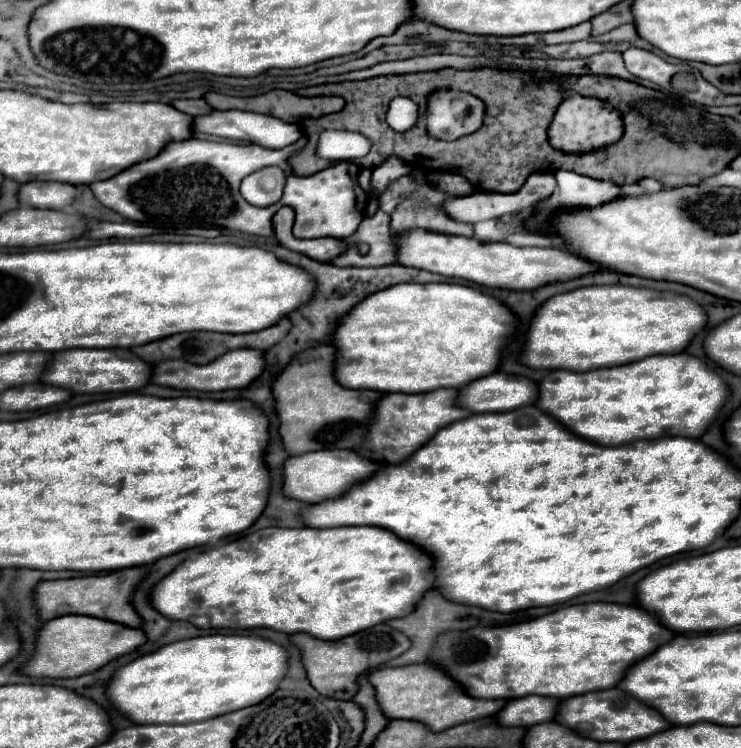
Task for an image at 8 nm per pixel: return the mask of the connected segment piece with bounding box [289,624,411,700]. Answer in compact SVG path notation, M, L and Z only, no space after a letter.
M377 624L373 628L361 630L353 636L345 636L341 640L317 640L309 634L291 634L289 642L295 644L301 652L301 662L303 662L305 674L309 678L309 684L321 696L339 698L339 700L353 698L353 692L357 692L357 676L359 674L401 656L411 646L409 638L405 638L401 632L393 630L387 624Z

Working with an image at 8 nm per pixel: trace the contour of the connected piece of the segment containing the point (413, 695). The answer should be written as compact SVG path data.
M411 664L403 668L381 668L369 674L369 682L375 688L375 700L389 720L415 720L425 724L431 732L441 732L445 728L479 720L491 714L497 714L505 700L473 700L469 698L463 688L433 668L431 664Z

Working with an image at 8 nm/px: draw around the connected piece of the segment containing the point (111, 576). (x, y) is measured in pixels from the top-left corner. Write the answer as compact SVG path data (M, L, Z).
M143 568L119 570L99 576L81 576L81 578L69 578L69 580L45 580L35 586L35 604L37 614L41 620L51 620L65 614L83 614L103 620L113 620L123 626L141 626L141 618L133 612L129 606L129 596L135 588L135 584L141 580Z

